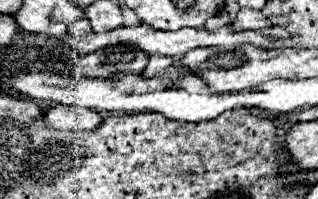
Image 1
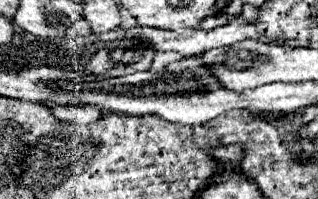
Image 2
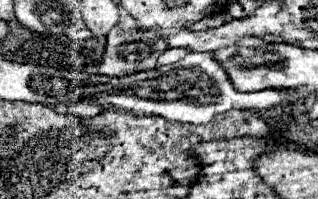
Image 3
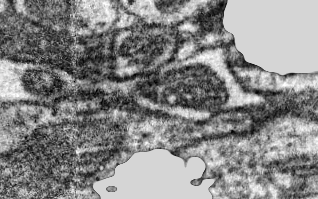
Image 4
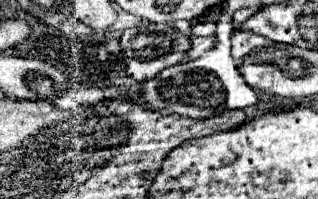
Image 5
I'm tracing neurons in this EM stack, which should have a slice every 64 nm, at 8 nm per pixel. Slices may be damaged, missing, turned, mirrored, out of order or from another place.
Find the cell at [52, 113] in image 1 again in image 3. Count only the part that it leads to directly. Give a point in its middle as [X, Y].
[83, 111]

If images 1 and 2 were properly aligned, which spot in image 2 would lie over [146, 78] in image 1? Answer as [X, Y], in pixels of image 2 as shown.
[146, 78]

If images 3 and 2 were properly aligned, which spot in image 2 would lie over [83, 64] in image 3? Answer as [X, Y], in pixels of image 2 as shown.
[83, 64]

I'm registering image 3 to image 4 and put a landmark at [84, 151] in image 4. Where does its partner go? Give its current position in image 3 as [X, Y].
[84, 151]

